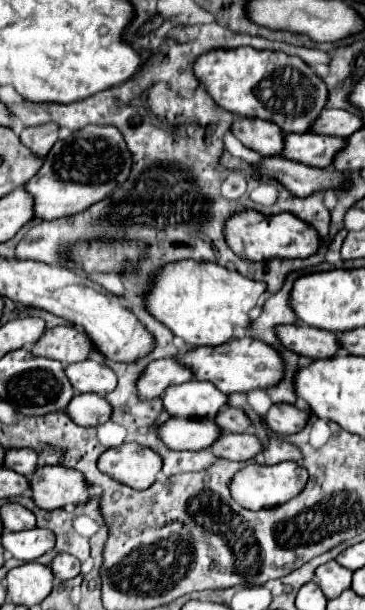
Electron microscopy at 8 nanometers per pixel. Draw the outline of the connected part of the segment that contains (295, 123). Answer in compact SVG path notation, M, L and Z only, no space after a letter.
M253 47L211 49L193 63L195 77L205 85L211 99L241 117L261 117L279 125L285 133L305 133L323 111L327 87L299 57L281 51L257 51Z

